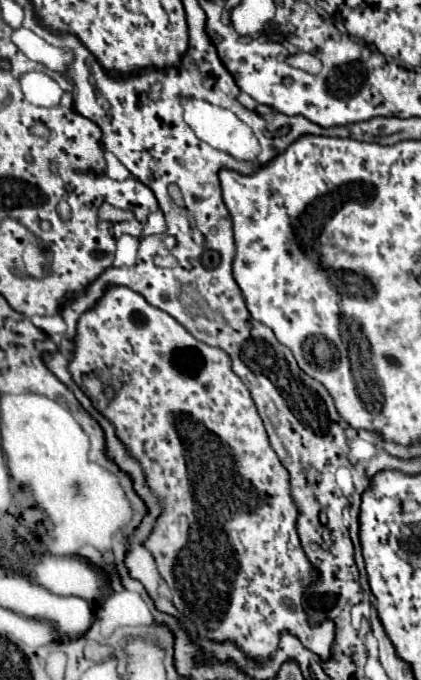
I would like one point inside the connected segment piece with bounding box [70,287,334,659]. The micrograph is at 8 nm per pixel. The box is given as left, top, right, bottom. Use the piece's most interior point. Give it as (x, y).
(226, 543)

